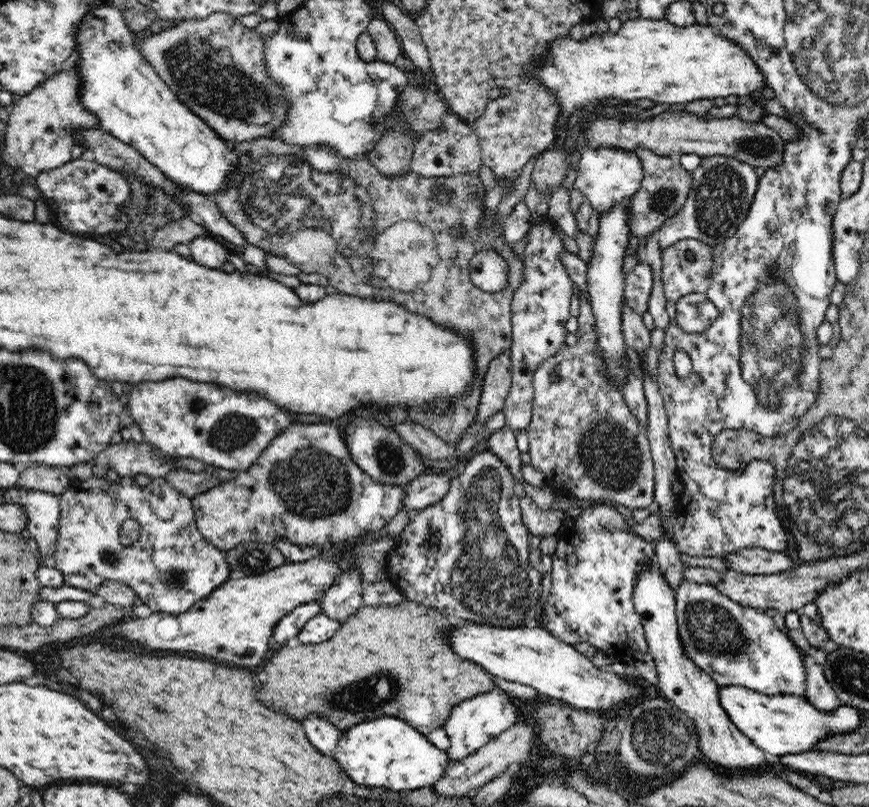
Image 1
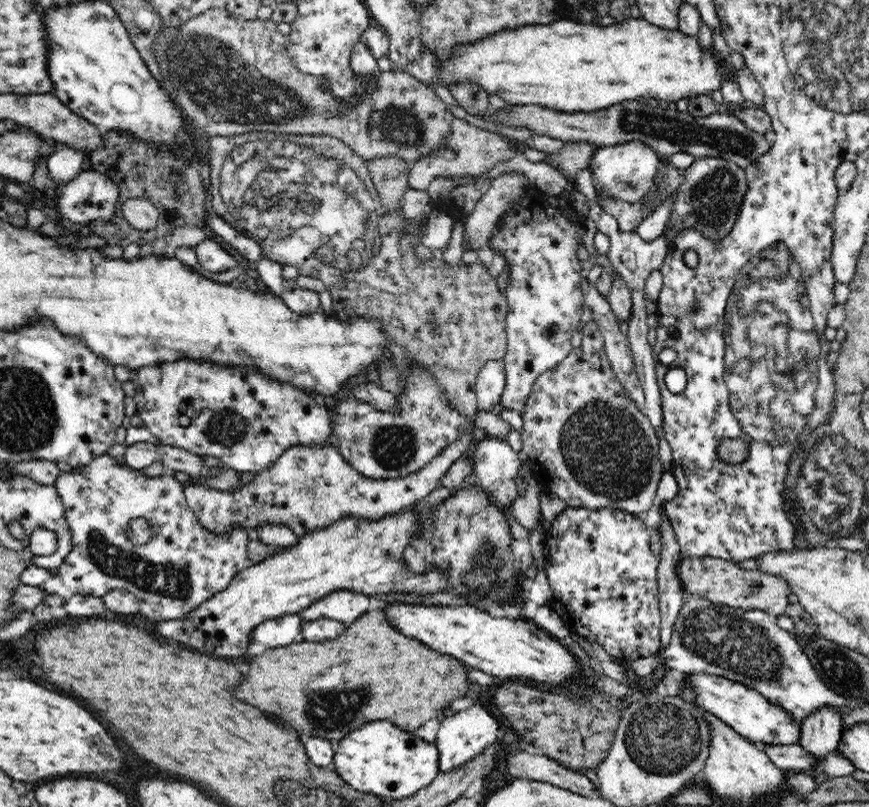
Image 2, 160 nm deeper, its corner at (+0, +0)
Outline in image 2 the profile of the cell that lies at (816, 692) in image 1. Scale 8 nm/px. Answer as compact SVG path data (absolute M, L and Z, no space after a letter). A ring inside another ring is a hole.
M822 706L801 724L797 743L814 758L824 758L837 750L841 731L841 714L833 706Z

